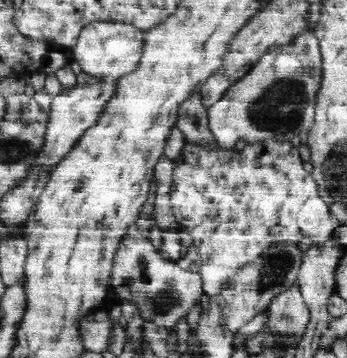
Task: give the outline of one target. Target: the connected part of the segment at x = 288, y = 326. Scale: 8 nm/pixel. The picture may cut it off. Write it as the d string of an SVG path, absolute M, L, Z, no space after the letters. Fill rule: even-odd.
M297 283L287 293L281 294L271 305L271 321L266 332L287 332L292 340L297 339L305 330L310 319L310 312Z

